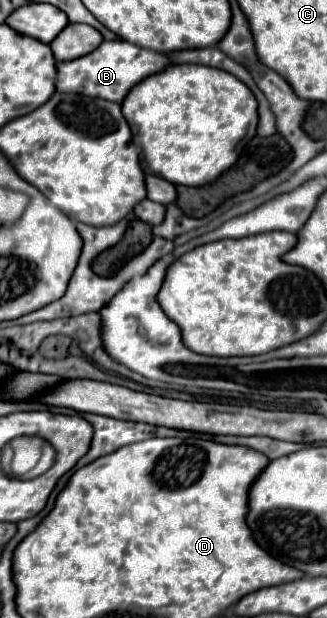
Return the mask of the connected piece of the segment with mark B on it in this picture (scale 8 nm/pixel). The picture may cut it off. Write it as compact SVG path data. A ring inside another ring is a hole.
M125 40L103 42L97 50L93 50L87 56L57 64L57 90L75 92L75 94L83 94L83 96L95 96L95 98L103 98L103 100L121 104L135 84L139 84L141 80L145 80L151 74L165 70L169 64L171 64L171 60L167 60L167 54L129 44Z

